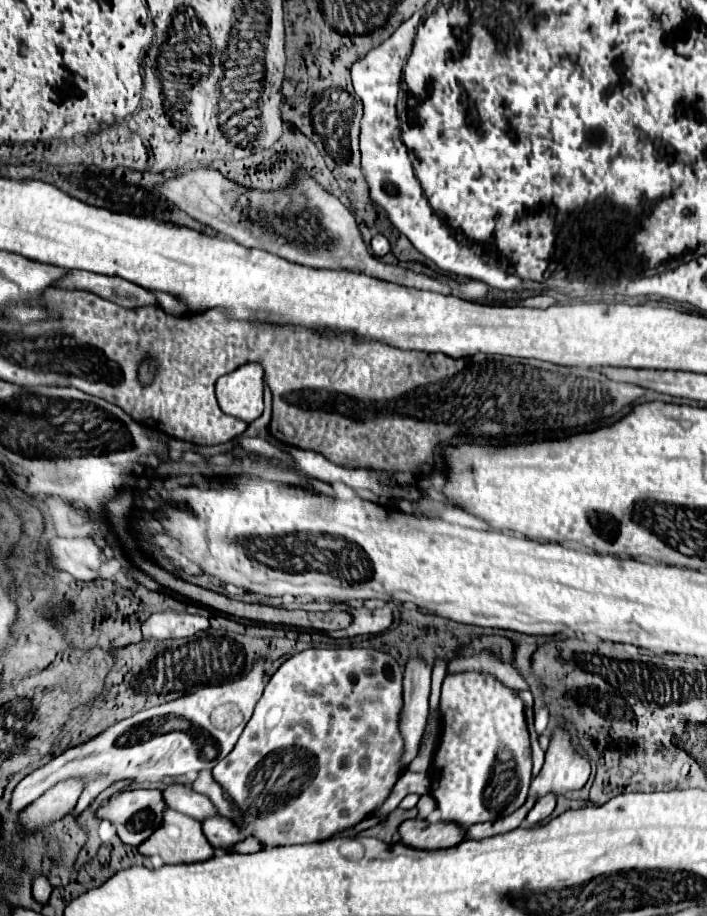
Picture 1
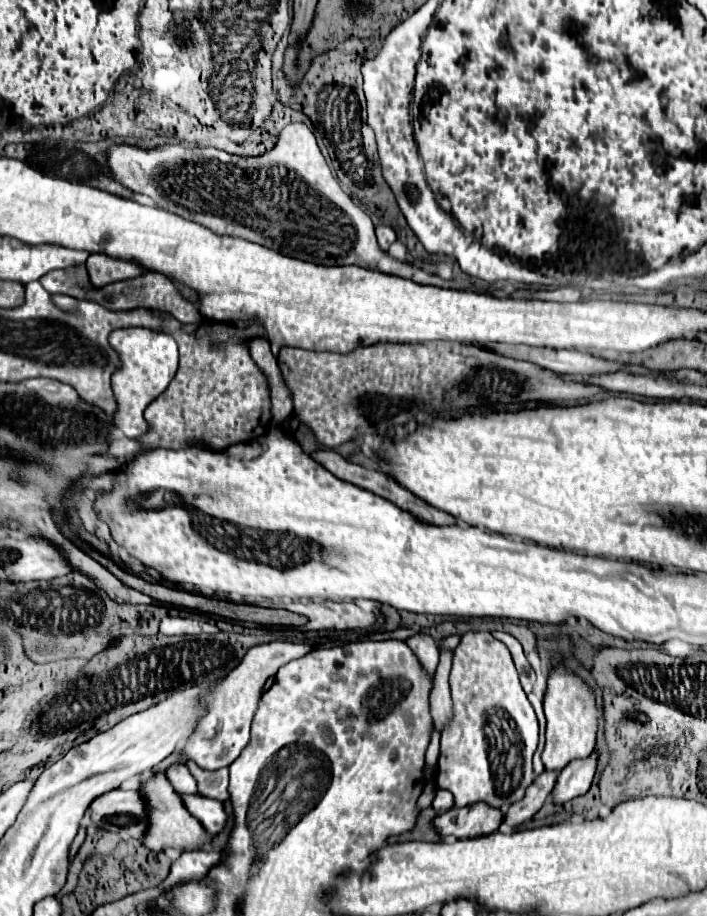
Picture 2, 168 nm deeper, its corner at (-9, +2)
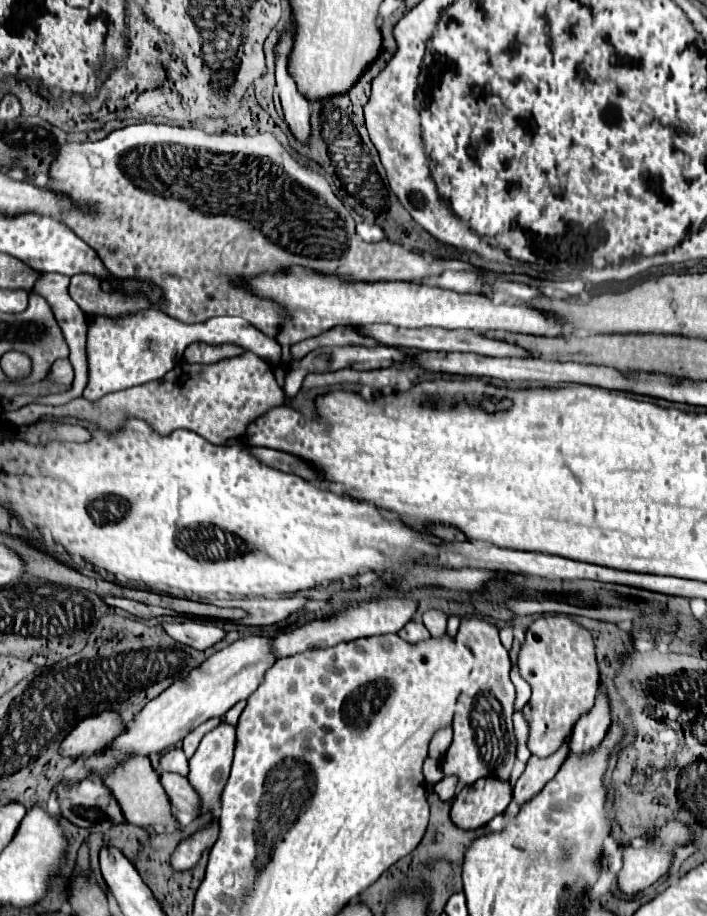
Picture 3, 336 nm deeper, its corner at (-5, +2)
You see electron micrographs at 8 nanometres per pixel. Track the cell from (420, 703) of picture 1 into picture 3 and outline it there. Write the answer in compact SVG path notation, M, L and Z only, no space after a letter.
M410 621L410 623L406 623L406 625L398 631L398 635L400 635L404 641L408 641L408 643L420 643L420 641L430 639L428 629L426 629L424 623L420 623L420 621Z

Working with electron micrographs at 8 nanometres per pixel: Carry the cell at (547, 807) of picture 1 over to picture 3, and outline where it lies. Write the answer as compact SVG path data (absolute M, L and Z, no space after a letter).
M600 687L600 693L596 697L596 703L588 715L584 715L572 731L570 737L570 755L586 755L592 753L602 739L606 737L610 727L610 717L608 717L608 697L604 687Z

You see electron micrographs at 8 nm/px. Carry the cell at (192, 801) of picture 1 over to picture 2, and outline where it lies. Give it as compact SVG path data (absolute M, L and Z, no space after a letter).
M184 763L170 765L166 769L166 777L174 785L176 793L190 793L190 795L196 793L196 779L192 777L192 773L188 771L188 767Z

